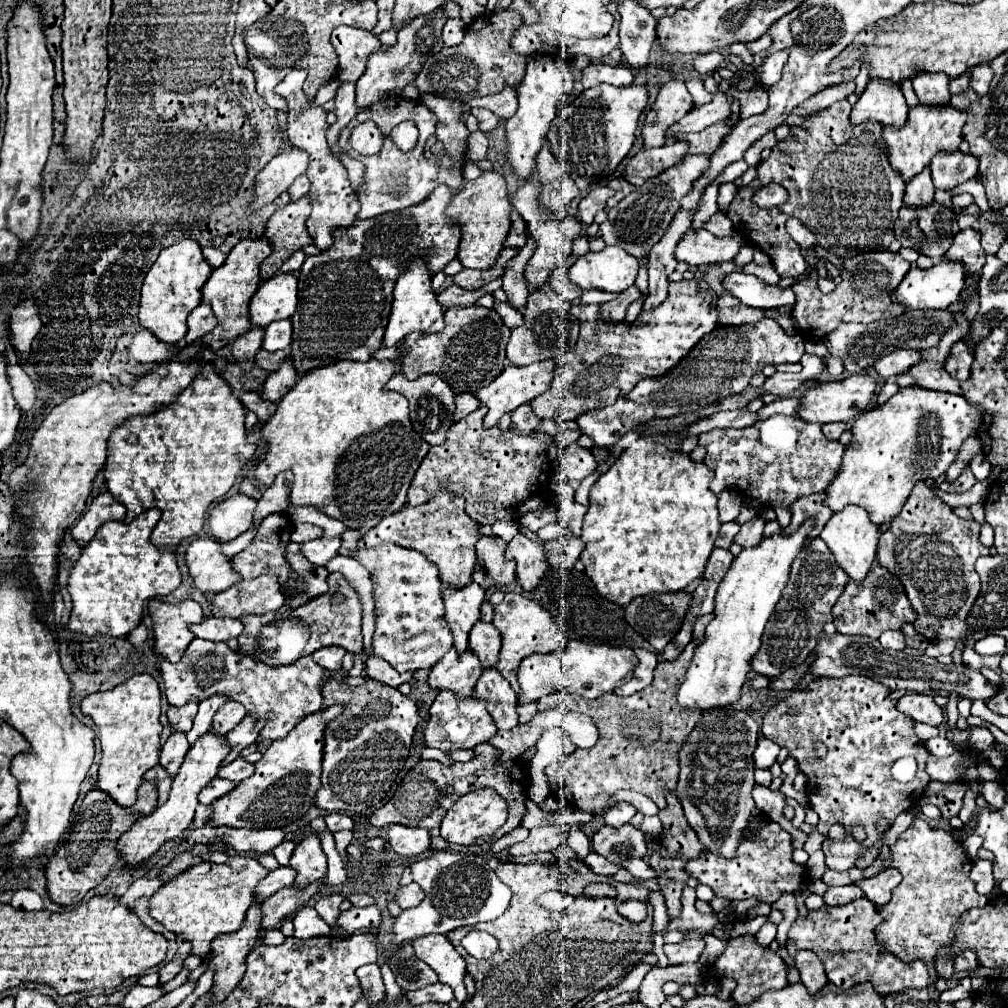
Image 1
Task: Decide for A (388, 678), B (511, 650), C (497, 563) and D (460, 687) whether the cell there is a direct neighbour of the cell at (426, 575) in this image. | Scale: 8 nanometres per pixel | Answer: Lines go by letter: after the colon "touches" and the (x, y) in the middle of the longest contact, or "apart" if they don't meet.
A: touches (391, 666)
B: apart
C: apart
D: touches (440, 659)

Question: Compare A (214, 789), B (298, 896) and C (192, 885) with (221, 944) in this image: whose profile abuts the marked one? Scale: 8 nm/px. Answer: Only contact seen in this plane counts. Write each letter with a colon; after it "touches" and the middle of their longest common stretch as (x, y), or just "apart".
A: apart
B: touches (259, 916)
C: touches (231, 932)

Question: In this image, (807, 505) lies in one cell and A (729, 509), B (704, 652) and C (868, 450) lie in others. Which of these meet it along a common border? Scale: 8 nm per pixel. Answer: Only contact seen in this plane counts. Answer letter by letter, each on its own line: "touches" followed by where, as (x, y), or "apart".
A: apart
B: touches (798, 529)
C: touches (825, 504)

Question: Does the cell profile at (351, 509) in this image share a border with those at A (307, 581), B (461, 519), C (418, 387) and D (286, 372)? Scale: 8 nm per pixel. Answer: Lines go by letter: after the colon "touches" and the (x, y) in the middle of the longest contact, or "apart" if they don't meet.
A: apart
B: touches (385, 517)
C: touches (407, 407)
D: touches (288, 391)

